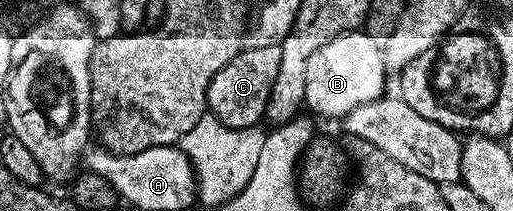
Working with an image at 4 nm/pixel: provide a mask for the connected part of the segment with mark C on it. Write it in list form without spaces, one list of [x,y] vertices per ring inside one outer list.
[[[281,45],[242,48],[210,82],[207,90],[208,110],[227,128],[256,126],[266,114],[268,98],[280,67]]]

